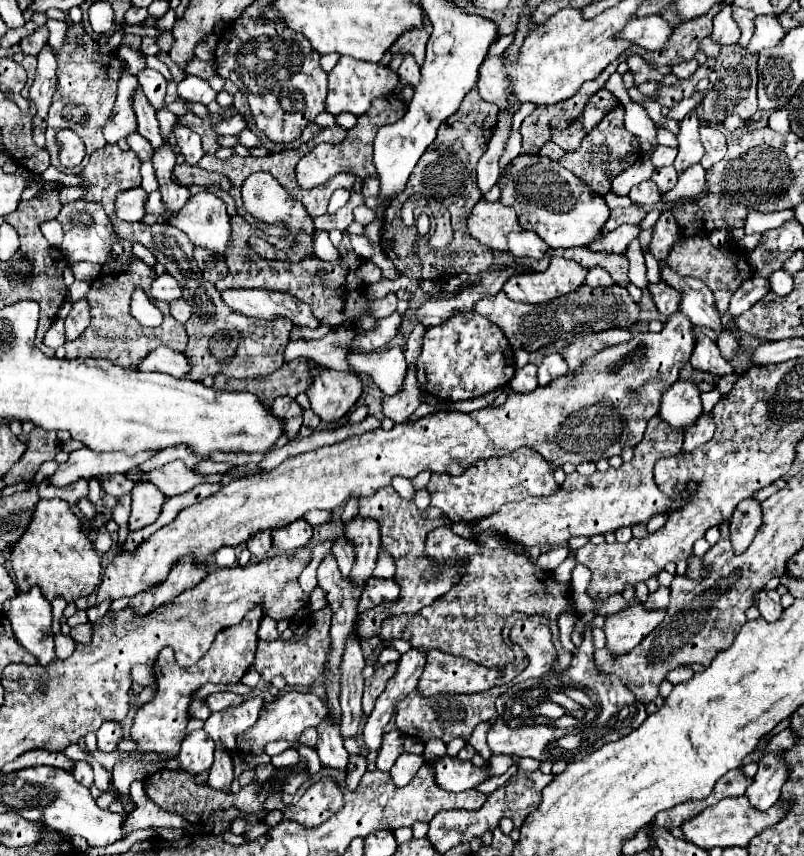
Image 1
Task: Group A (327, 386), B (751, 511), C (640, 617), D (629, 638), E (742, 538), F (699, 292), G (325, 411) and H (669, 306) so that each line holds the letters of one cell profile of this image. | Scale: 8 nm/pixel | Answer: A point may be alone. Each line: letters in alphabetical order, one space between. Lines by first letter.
A G
B E
C D
F
H

